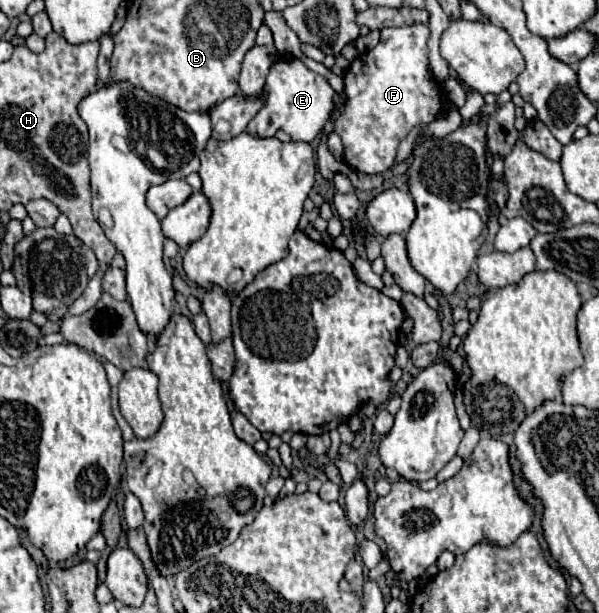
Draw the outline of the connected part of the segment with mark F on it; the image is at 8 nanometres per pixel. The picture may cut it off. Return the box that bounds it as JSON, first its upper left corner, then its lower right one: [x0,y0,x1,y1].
[334,24,444,176]

